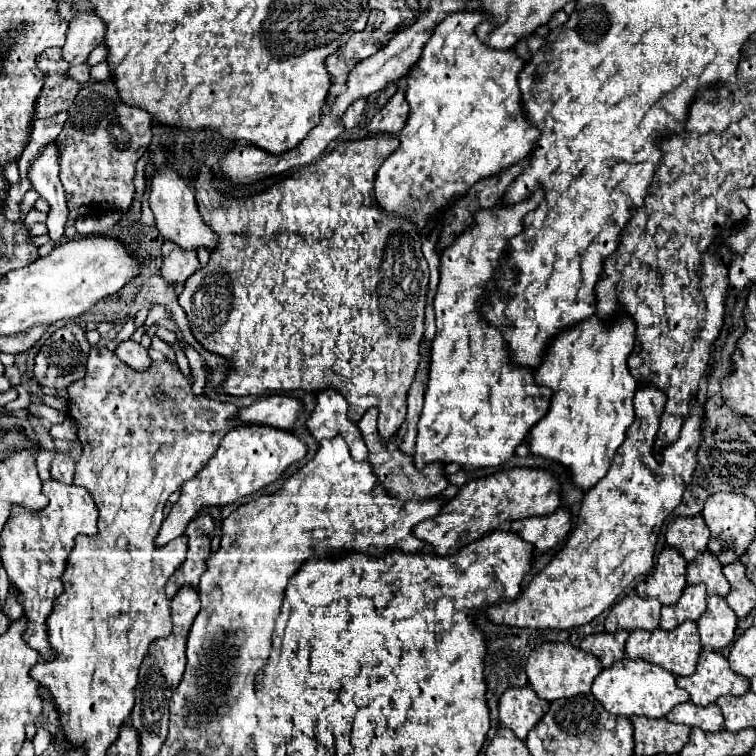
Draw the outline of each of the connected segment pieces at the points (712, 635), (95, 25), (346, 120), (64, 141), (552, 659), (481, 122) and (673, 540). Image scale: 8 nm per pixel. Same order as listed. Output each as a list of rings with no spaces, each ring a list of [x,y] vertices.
[[[711,596],[707,600],[705,614],[697,620],[701,646],[707,650],[721,650],[729,646],[735,638],[737,616],[721,596]]]
[[[77,10],[75,18],[69,22],[63,58],[69,64],[85,62],[87,56],[103,42],[103,32],[107,32],[107,26],[103,26],[101,18],[95,12]]]
[[[359,98],[345,110],[345,114],[341,114],[341,122],[343,122],[345,130],[351,130],[353,126],[357,126],[357,122],[363,114],[363,108],[365,108],[365,98]]]
[[[111,78],[105,82],[91,82],[83,86],[75,96],[73,106],[69,108],[69,118],[57,142],[61,148],[59,176],[67,194],[69,218],[77,220],[83,216],[103,216],[107,212],[127,212],[135,194],[135,162],[143,156],[151,142],[151,114],[147,114],[147,110],[139,110],[137,106],[123,106],[115,94],[115,82],[111,82]]]
[[[545,642],[537,646],[527,658],[527,678],[539,698],[553,702],[559,698],[571,698],[577,694],[589,694],[593,678],[603,670],[599,658],[581,648],[561,642]]]
[[[485,10],[451,12],[441,26],[435,28],[419,62],[407,74],[405,98],[411,106],[409,120],[399,134],[401,146],[385,158],[377,172],[375,196],[387,212],[409,216],[419,230],[423,230],[427,216],[435,214],[435,210],[443,210],[455,196],[465,194],[477,180],[523,160],[539,140],[539,128],[531,126],[523,114],[519,90],[519,70],[523,70],[527,60],[521,58],[515,48],[491,50],[479,42],[475,28],[489,18],[491,14]]]
[[[675,518],[669,522],[665,538],[671,548],[679,550],[681,556],[691,562],[707,550],[709,528],[703,518]]]

